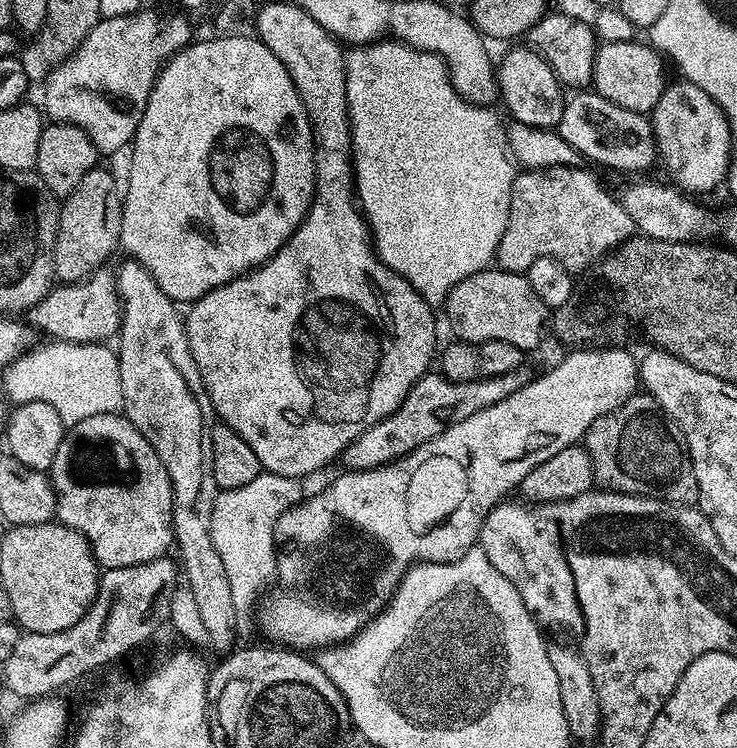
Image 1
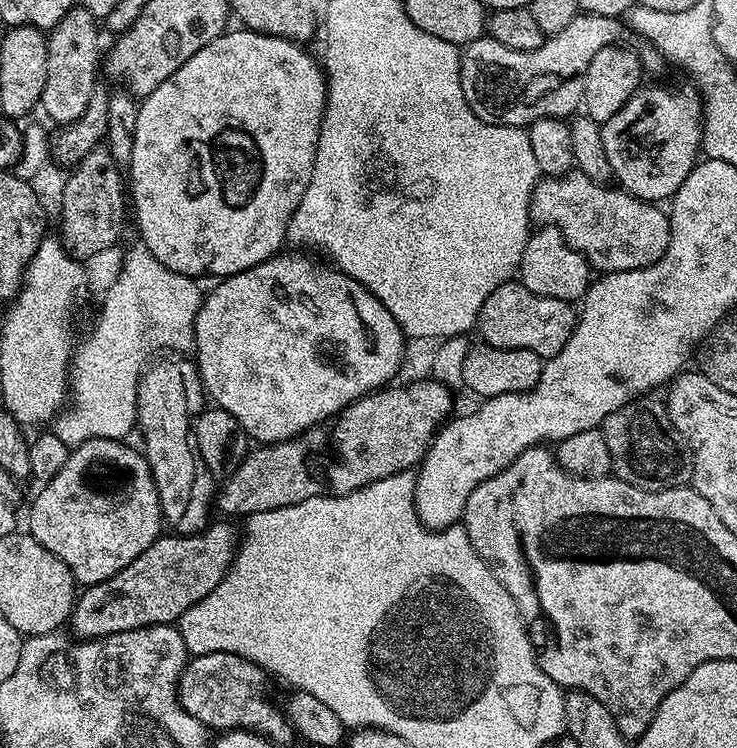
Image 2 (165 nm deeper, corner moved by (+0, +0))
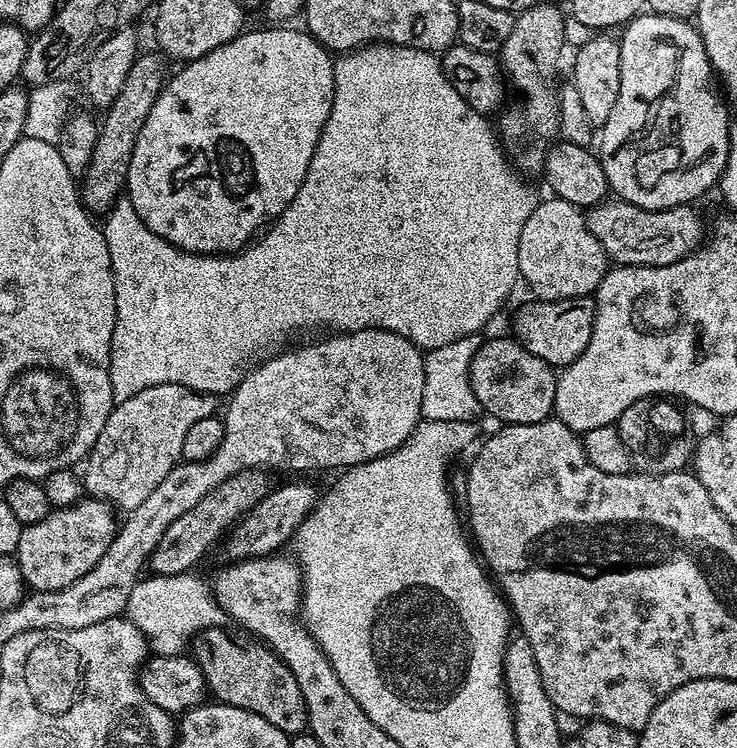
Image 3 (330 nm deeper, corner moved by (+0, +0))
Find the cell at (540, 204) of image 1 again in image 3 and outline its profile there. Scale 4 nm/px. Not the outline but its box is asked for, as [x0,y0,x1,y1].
[587,198,706,268]

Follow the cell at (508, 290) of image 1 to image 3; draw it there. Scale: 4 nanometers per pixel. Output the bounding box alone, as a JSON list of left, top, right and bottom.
[511,296,596,370]

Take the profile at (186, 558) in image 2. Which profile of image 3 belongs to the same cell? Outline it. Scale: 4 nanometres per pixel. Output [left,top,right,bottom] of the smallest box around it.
[227,484,318,561]

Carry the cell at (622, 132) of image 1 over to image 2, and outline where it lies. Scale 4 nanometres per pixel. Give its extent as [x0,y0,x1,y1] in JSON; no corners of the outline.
[600,82,704,202]

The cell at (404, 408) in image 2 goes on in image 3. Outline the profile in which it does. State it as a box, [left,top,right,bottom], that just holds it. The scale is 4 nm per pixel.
[150,468,270,576]

